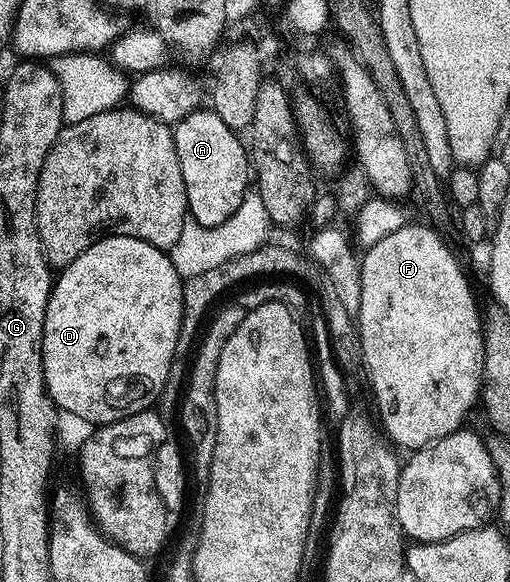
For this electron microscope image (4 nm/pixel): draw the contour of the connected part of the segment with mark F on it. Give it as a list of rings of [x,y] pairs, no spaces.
[[[406,224],[399,228],[399,232],[391,232],[391,236],[386,236],[379,240],[379,244],[368,247],[364,251],[361,263],[361,310],[355,316],[356,325],[359,327],[362,344],[362,356],[365,359],[367,371],[367,382],[373,385],[373,394],[377,397],[377,410],[381,413],[380,425],[385,425],[384,433],[388,441],[394,447],[406,446],[406,451],[412,452],[430,446],[432,442],[437,442],[440,438],[445,438],[448,434],[453,434],[466,425],[465,417],[469,414],[469,409],[475,407],[479,402],[479,395],[482,391],[482,374],[484,372],[484,336],[481,331],[482,311],[477,308],[477,302],[473,299],[473,290],[469,287],[469,282],[465,279],[465,274],[461,271],[461,266],[457,263],[457,258],[445,247],[446,239],[429,224],[424,226],[412,226]]]

